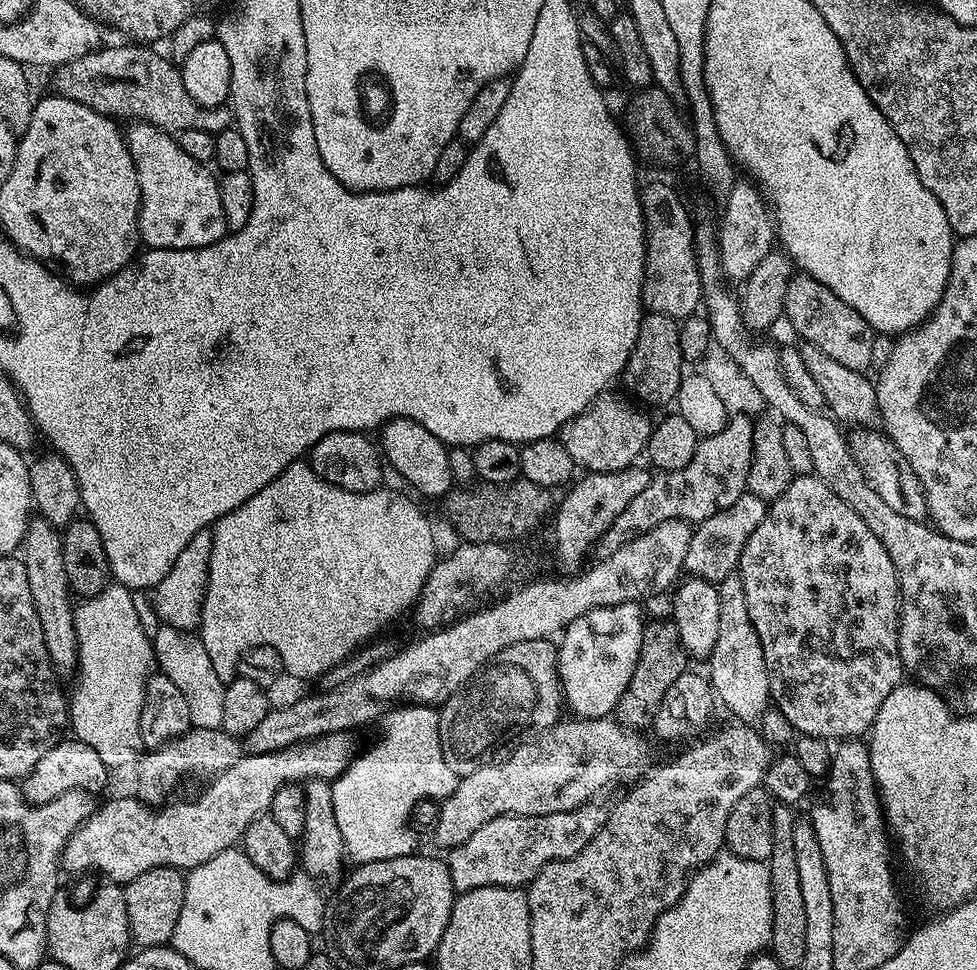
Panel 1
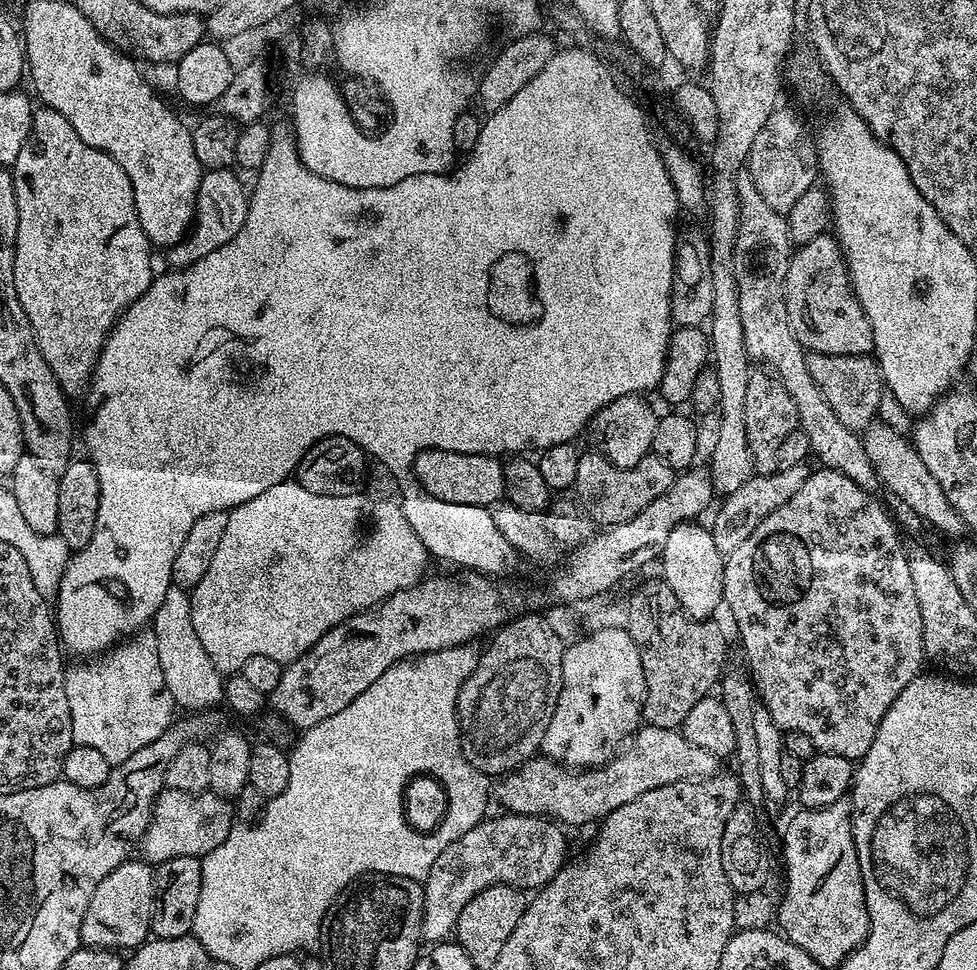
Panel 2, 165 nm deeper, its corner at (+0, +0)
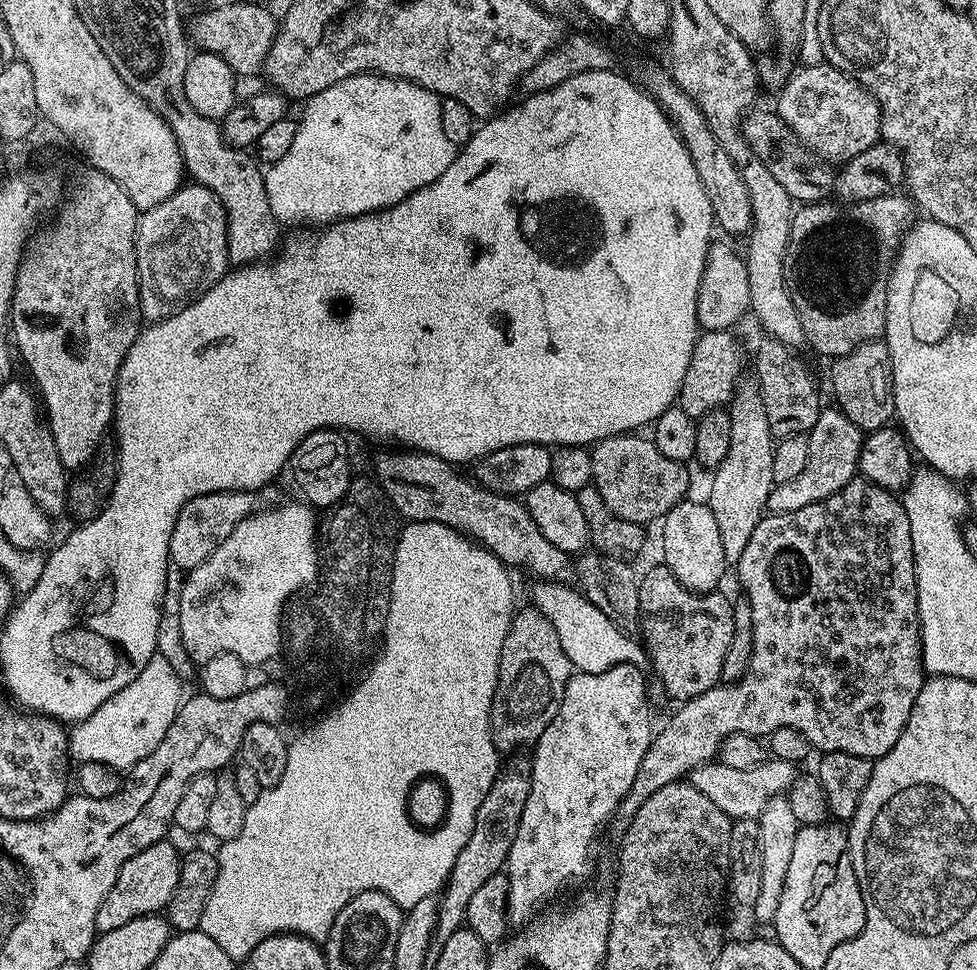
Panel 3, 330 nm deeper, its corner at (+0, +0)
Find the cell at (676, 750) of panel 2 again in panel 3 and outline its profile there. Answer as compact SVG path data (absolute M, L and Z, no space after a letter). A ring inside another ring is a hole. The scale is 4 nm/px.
M768 758L763 764L750 770L733 770L731 766L709 762L690 773L690 782L698 791L706 794L706 798L710 798L710 802L714 802L718 810L731 816L733 821L755 820L766 806L766 802L787 793L797 775L797 769L790 762Z

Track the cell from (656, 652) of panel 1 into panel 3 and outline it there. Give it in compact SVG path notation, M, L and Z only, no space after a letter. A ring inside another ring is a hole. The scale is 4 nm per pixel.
M667 566L652 568L643 573L640 580L640 610L644 636L642 643L648 649L651 671L656 671L660 684L676 699L676 702L693 700L698 694L713 691L721 683L722 662L726 650L730 650L730 638L734 638L733 601L723 596L723 591L692 592L678 578L674 578Z

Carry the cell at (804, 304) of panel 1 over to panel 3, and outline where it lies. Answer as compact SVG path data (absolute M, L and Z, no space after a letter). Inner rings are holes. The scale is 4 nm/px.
M904 194L828 203L808 202L793 211L788 249L784 255L784 281L794 302L794 310L798 310L807 347L812 347L827 358L835 358L883 337L888 275L892 273L892 261L896 259L900 245L914 223L914 204Z

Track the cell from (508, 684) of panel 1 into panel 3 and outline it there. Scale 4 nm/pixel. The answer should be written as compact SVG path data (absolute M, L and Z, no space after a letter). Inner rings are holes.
M527 606L515 613L512 625L508 628L502 642L502 654L498 666L496 693L492 699L490 730L496 751L512 754L523 744L535 745L536 739L550 726L562 694L568 685L568 679L574 675L572 663L562 650L558 630L534 606Z

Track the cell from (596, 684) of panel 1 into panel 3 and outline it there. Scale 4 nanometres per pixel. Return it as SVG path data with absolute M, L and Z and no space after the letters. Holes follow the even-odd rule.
M619 664L602 674L576 672L568 679L558 714L554 714L550 726L546 726L536 739L530 752L530 798L526 798L526 810L522 810L522 822L518 822L518 834L514 846L510 846L506 865L510 882L508 919L513 925L529 923L545 907L544 900L587 878L592 868L592 847L604 824L606 828L615 816L630 786L634 786L634 774L638 774L638 766L642 766L642 758L646 758L646 750L654 735L644 675L641 669L629 664Z

